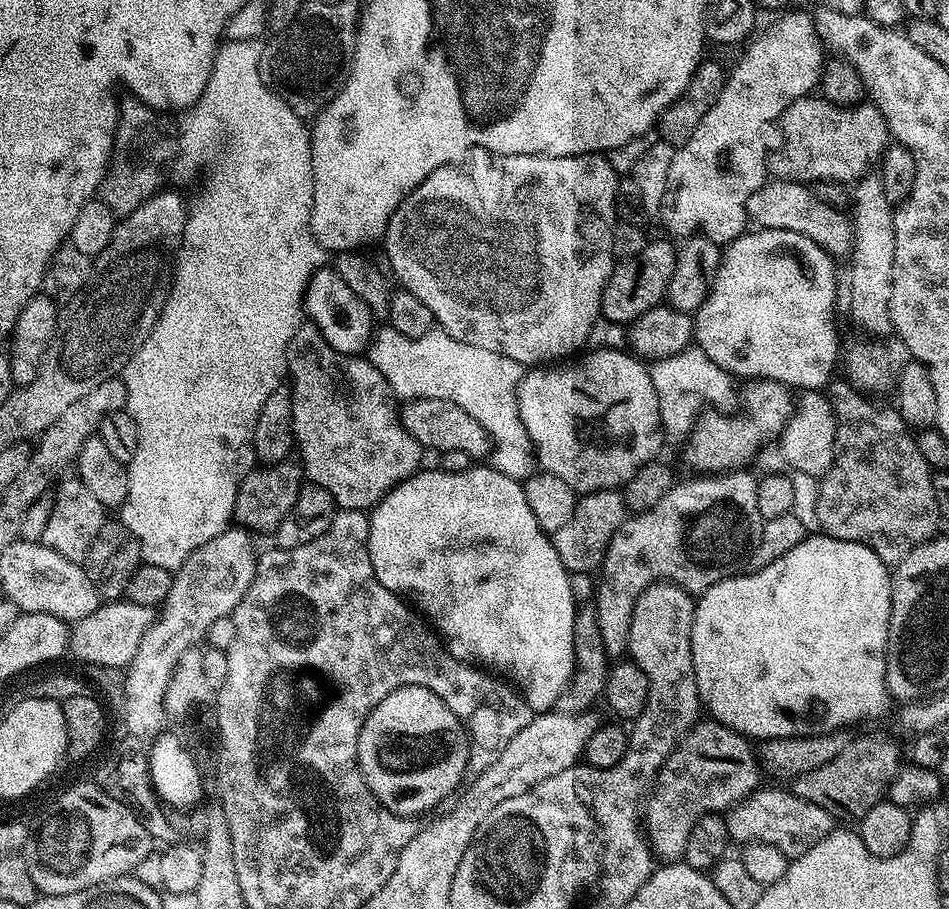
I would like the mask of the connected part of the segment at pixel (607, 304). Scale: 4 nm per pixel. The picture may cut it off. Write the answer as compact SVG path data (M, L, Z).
M649 239L648 245L637 256L626 256L615 261L600 299L600 315L605 321L608 319L612 324L627 326L646 314L646 310L665 303L678 251L677 245L672 245L673 241L668 240Z

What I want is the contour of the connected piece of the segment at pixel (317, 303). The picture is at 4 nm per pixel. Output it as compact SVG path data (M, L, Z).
M332 266L319 268L310 278L304 291L304 307L307 319L316 325L316 329L338 350L347 356L359 356L367 353L374 335L374 315L362 298L350 290L350 286L339 277Z

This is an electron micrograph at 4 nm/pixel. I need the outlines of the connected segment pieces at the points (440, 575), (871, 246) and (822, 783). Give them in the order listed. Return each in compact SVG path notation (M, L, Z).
M470 466L461 472L445 472L443 470L424 472L425 470L420 470L388 491L370 512L368 522L370 562L374 566L374 574L378 578L378 582L382 582L382 586L407 598L413 605L417 604L415 607L427 617L431 627L442 637L450 655L473 666L483 666L493 673L499 674L505 681L514 685L516 691L532 707L533 713L539 714L555 709L559 705L556 703L559 702L560 695L567 690L568 683L572 680L572 672L574 676L574 671L577 669L574 618L578 602L570 590L569 570L562 562L562 558L558 558L558 550L552 545L551 535L544 532L538 518L534 518L534 510L530 510L530 502L526 502L523 483L502 474L497 468L480 467L484 466Z
M869 174L855 181L850 219L853 238L852 269L848 272L848 308L852 311L853 322L864 331L861 333L884 338L892 332L888 303L894 270L894 205L886 202L886 190L882 190L879 175Z
M857 735L842 754L818 766L818 770L809 770L791 781L791 791L806 798L806 802L814 802L814 806L822 806L822 810L829 812L837 821L859 822L875 804L885 799L888 784L902 767L902 744L900 748L901 741L896 740L888 736Z

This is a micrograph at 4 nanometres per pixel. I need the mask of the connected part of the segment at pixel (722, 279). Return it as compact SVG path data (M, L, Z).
M762 228L759 230L748 230L745 231L743 236L739 236L738 239L733 240L731 244L727 245L723 249L722 255L720 257L720 265L716 271L716 277L711 280L708 286L708 293L706 298L702 302L702 306L694 313L694 344L695 347L700 348L705 352L706 356L710 358L711 361L716 362L718 366L729 373L733 378L739 378L739 376L744 376L748 380L773 380L779 384L784 384L790 390L820 390L825 387L833 379L834 373L832 371L837 371L838 368L838 344L836 348L836 316L832 311L836 308L836 268L834 265L833 257L829 256L828 252L822 246L818 246L818 242L814 242L810 238L806 238L806 234L798 234L794 230L770 230L769 228Z

